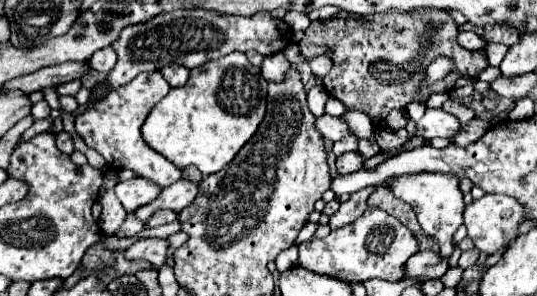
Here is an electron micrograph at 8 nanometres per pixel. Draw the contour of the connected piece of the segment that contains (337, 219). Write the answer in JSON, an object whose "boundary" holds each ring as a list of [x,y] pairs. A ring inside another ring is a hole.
{"boundary":[[[366,187],[366,189],[362,189],[362,191],[356,191],[346,203],[340,203],[340,209],[338,209],[338,213],[336,215],[332,215],[330,217],[330,229],[334,231],[334,229],[338,229],[338,227],[344,227],[344,225],[350,225],[350,223],[354,223],[358,217],[362,217],[362,213],[366,211],[366,199],[368,199],[368,195],[372,193],[372,189],[374,187]]]}

